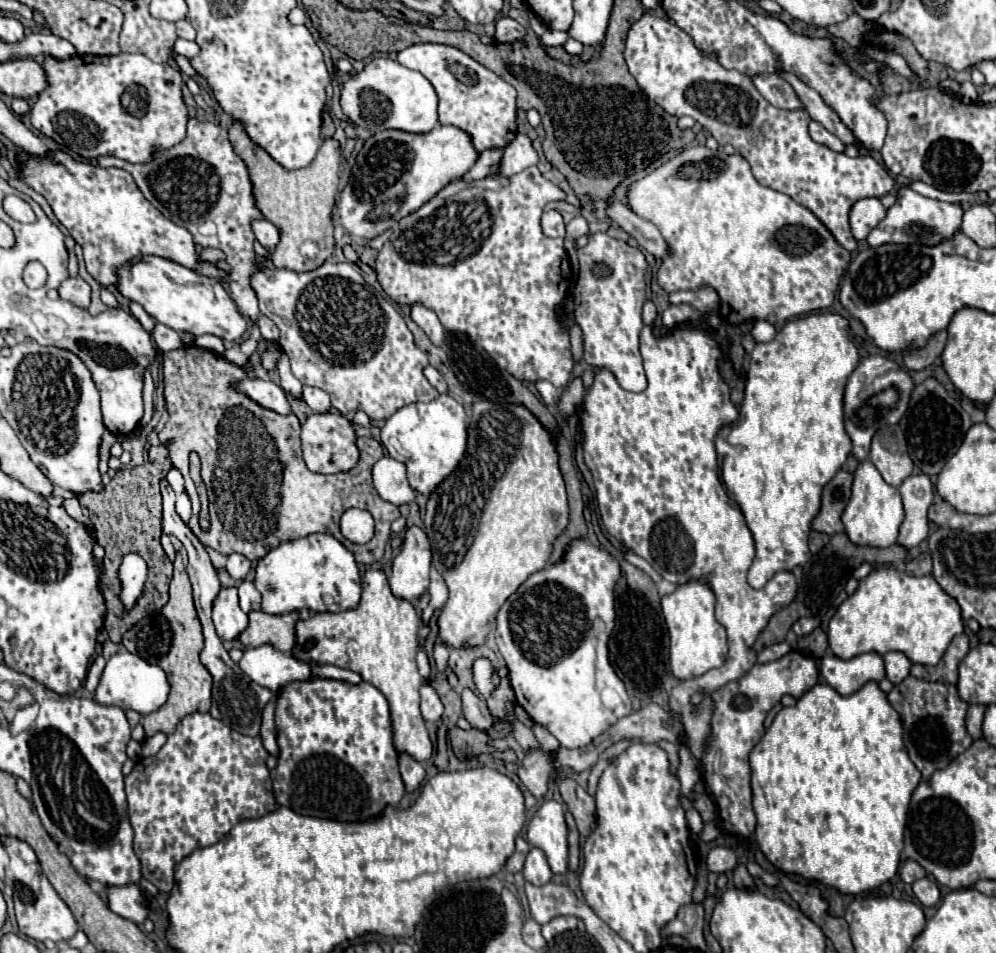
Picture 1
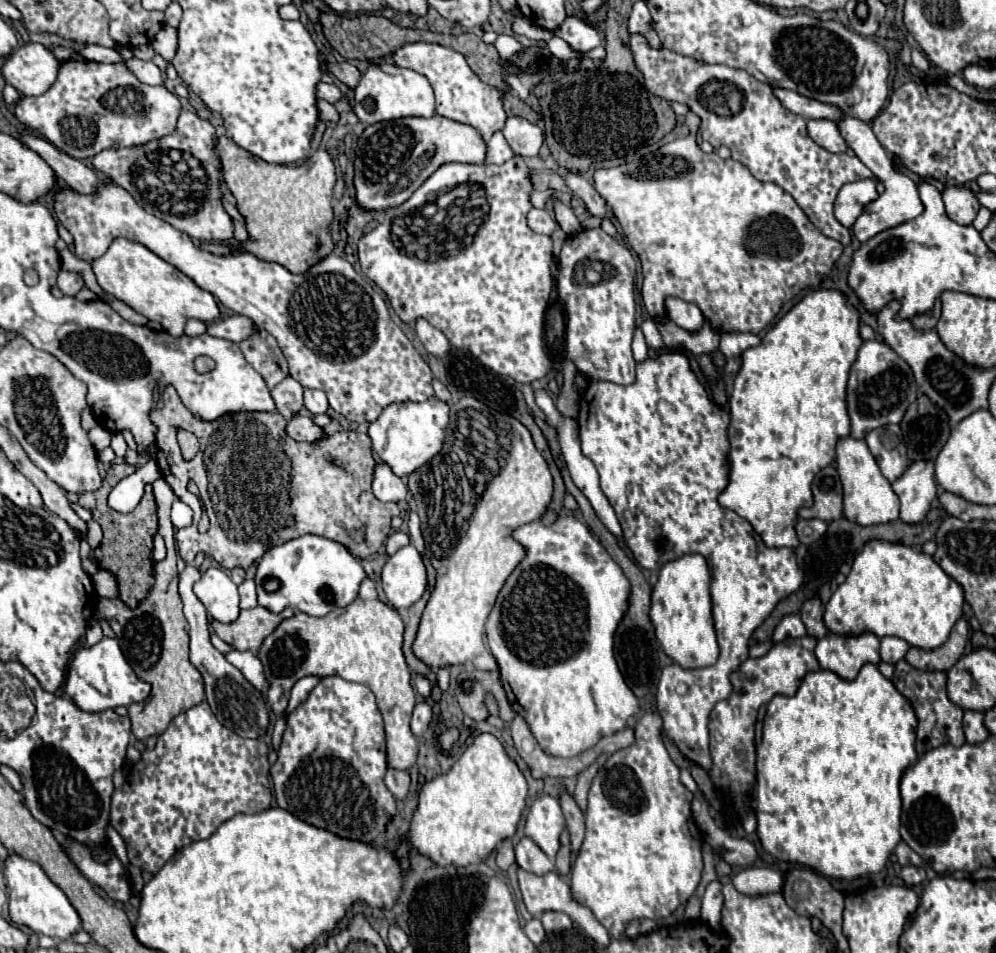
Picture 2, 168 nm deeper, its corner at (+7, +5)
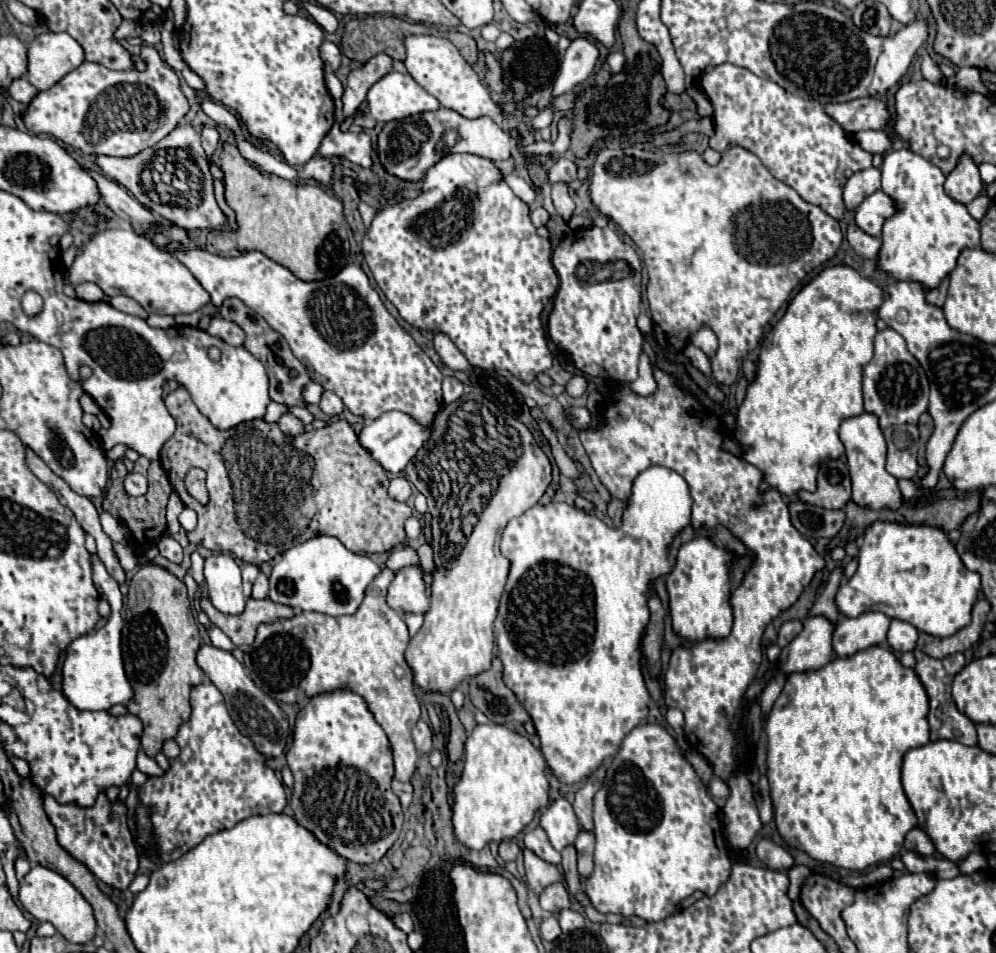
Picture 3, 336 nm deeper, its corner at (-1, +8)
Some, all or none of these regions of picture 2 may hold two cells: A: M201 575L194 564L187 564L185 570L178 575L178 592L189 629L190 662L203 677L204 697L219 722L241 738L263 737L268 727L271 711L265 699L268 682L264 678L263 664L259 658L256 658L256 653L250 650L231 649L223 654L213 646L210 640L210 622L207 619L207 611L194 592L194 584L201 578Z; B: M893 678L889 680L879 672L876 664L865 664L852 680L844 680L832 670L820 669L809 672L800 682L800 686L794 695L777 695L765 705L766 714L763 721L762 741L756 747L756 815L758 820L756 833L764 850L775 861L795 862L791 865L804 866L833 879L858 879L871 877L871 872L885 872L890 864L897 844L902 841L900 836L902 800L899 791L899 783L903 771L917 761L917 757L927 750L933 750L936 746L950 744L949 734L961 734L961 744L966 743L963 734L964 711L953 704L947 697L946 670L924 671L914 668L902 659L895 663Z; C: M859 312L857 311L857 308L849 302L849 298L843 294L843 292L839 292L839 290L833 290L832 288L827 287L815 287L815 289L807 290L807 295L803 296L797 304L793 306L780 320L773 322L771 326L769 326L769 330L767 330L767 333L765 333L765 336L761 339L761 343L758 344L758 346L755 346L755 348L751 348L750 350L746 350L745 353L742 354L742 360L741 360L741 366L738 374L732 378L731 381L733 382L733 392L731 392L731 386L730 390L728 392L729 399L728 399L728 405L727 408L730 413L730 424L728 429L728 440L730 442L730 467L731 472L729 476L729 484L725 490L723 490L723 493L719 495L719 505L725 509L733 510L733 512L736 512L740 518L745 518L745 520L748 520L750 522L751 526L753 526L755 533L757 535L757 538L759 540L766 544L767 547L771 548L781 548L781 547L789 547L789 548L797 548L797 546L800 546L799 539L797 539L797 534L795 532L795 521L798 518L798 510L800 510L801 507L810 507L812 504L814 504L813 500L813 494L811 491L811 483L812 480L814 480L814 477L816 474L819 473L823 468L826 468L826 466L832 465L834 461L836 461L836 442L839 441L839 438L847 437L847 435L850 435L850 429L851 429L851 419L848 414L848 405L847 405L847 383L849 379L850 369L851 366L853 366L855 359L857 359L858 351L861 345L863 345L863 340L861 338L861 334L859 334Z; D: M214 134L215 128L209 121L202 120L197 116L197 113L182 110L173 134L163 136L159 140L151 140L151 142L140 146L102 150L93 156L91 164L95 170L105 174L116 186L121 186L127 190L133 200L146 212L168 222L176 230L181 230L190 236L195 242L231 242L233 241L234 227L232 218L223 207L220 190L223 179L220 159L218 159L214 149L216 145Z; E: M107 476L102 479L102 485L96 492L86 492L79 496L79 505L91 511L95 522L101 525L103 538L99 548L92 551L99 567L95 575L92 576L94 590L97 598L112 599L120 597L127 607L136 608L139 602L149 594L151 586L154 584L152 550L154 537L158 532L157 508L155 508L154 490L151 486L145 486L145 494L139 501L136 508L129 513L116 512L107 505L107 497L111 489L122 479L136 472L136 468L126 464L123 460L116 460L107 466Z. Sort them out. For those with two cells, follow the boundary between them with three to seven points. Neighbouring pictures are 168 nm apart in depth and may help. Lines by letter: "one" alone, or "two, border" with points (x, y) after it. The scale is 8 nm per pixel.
A: two, border (224, 654), (224, 657), (260, 693), (264, 694)
B: two, border (890, 679), (910, 702), (915, 712), (917, 721), (915, 751), (918, 754)
C: one
D: one
E: two, border (99, 568), (108, 569), (114, 575), (117, 582), (118, 596)

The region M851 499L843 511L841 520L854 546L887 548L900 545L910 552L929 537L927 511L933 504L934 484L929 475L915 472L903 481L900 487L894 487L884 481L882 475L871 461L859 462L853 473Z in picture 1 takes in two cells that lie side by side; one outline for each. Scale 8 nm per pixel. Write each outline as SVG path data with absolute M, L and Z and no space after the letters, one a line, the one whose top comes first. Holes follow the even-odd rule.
M868 459L859 462L853 476L851 499L841 517L847 538L854 546L864 548L887 548L895 545L904 519L900 490L886 483Z
M915 472L900 487L904 519L899 527L896 544L910 552L929 537L927 511L933 504L934 484L929 475Z

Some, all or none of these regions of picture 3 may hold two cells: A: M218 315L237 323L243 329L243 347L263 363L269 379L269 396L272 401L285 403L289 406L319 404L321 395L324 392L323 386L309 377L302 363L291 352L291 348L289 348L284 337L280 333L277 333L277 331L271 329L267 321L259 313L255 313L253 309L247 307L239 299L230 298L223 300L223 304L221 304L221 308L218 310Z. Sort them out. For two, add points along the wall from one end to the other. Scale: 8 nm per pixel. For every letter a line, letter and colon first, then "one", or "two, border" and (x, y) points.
A: two, border (312, 380), (301, 390), (301, 400), (305, 404)

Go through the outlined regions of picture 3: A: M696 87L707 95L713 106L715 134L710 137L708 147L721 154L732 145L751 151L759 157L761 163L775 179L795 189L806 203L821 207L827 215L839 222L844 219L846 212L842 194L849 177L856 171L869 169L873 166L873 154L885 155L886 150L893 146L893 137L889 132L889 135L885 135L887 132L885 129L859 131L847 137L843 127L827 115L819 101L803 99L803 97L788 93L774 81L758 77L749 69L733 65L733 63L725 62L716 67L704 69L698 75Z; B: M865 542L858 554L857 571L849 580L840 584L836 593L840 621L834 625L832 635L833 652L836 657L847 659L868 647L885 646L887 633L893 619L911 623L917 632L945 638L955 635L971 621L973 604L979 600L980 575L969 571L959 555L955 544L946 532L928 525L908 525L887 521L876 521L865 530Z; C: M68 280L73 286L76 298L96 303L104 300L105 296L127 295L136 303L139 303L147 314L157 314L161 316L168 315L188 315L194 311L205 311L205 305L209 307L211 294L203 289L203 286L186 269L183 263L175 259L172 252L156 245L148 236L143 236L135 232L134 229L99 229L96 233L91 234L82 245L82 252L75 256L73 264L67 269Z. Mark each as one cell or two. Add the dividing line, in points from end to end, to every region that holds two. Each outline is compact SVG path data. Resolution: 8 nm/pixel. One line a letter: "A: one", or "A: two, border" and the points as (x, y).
A: two, border (850, 137), (864, 150), (872, 154)
B: two, border (841, 617), (854, 617), (867, 610), (874, 610), (882, 612), (892, 619)
C: two, border (71, 285), (87, 281), (94, 282), (106, 295)

